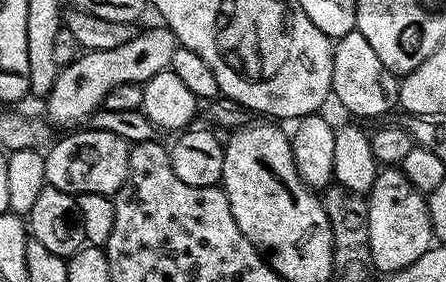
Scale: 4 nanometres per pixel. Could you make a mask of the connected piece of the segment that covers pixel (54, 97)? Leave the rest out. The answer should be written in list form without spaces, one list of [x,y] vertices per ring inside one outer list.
[[[156,24],[150,30],[142,29],[131,40],[127,40],[127,44],[119,44],[119,48],[111,48],[110,50],[91,50],[82,53],[69,66],[62,66],[58,69],[57,79],[51,88],[51,92],[44,99],[45,110],[48,121],[50,123],[65,126],[68,122],[77,122],[73,124],[81,124],[81,122],[90,117],[94,110],[102,109],[105,97],[116,88],[116,86],[131,86],[134,84],[144,84],[147,80],[151,80],[151,76],[155,76],[159,72],[170,69],[173,64],[173,57],[178,48],[178,40],[164,24]]]

